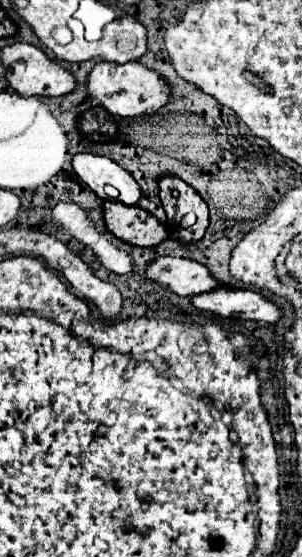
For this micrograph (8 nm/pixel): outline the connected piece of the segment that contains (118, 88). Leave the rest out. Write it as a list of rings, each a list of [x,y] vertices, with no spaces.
[[[107,61],[97,63],[87,77],[87,93],[89,97],[95,97],[111,115],[119,117],[137,117],[145,113],[155,113],[169,101],[167,83],[155,71],[143,67],[137,61],[129,61],[123,65]]]

